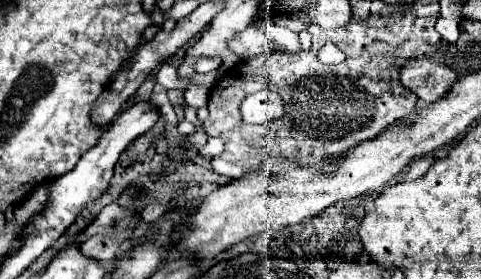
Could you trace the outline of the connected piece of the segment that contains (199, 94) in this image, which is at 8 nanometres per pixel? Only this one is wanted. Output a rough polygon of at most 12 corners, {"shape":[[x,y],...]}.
{"shape":[[191,85],[185,91],[187,105],[207,105],[209,87]]}

